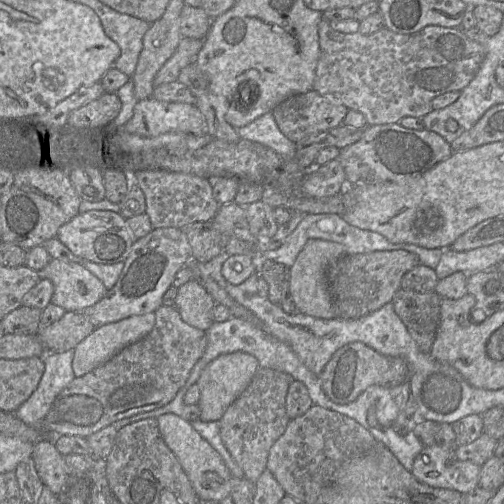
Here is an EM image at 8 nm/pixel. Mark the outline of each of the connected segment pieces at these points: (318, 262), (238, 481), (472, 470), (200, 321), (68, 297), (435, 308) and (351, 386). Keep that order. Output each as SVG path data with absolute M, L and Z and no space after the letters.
M316 238L307 240L289 268L289 295L299 313L322 319L335 317L335 308L327 281L327 270L343 255L346 255L345 249L340 243Z
M166 413L157 417L157 422L164 442L178 458L201 502L220 503L233 493L253 497L255 483L245 477L233 476L220 454L191 426L189 421L176 414Z
M437 444L424 446L415 457L412 475L434 488L455 490L467 494L478 487L481 466L469 460L459 460L455 449Z
M190 279L177 288L175 308L192 327L207 330L213 323L212 310L216 302L197 279Z
M51 258L38 274L53 283L51 303L66 311L83 311L108 291L100 279L76 262Z
M400 288L392 304L423 353L429 353L441 320L441 297L435 292L419 293Z
M352 342L338 349L319 375L325 394L337 404L355 401L368 387L395 387L408 378L408 365L400 357L383 355L362 342Z

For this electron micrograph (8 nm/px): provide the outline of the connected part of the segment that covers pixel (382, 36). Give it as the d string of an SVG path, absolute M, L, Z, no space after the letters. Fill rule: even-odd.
M323 18L319 24L318 35L320 45L320 58L316 69L313 89L321 95L330 97L337 101L341 101L348 109L353 109L361 112L365 116L367 124L369 126L398 123L404 117L423 118L426 114L430 113L433 110L431 102L435 97L446 92L462 91L476 76L486 56L486 49L484 45L469 39L460 27L447 28L438 25L428 25L420 31L412 34L396 33L384 27L373 34L364 35L360 32L342 33L336 31L330 27L329 21L331 20Z

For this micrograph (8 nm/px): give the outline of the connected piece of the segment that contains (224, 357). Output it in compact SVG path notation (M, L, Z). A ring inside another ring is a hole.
M240 351L222 354L210 362L197 380L200 387L199 419L205 422L220 421L227 408L248 387L259 369L260 365L255 356Z

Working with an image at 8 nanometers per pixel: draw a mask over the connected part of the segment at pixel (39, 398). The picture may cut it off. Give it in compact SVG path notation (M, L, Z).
M74 349L47 352L45 370L31 396L13 413L26 425L42 429L42 422L58 394L76 377L72 369Z

